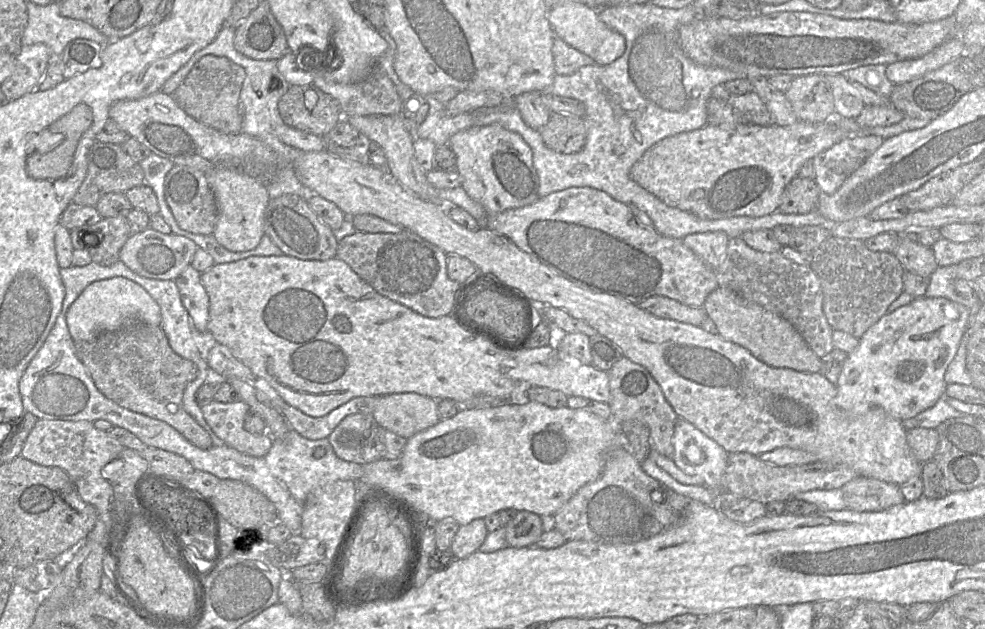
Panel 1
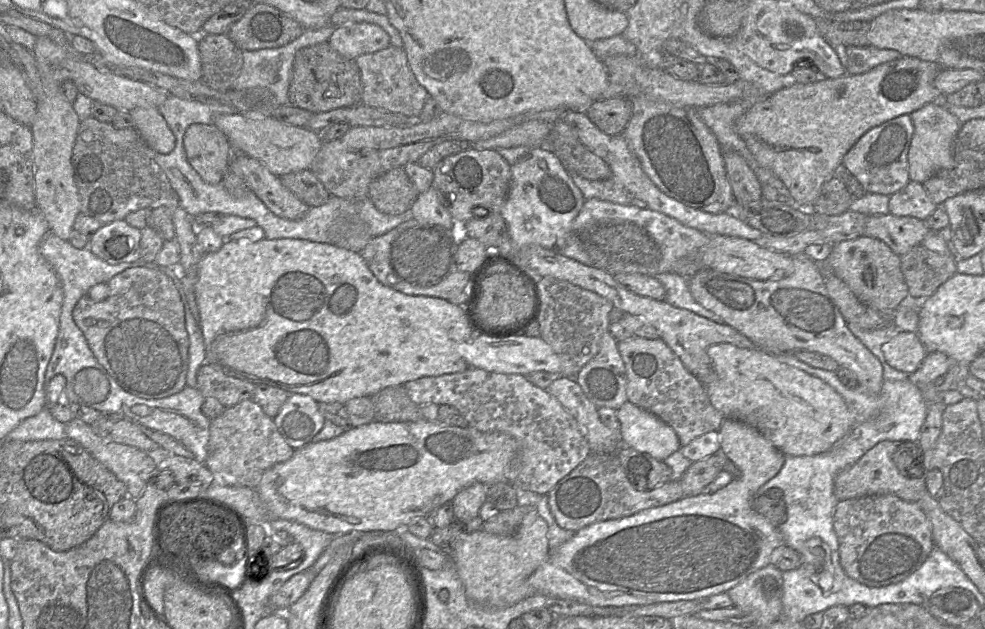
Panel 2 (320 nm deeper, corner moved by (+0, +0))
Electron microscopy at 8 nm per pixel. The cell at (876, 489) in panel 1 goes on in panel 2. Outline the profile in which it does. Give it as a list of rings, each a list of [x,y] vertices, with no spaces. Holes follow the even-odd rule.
[[[892,494],[838,501],[834,530],[842,568],[849,577],[870,587],[903,581],[920,568],[935,547],[930,521],[920,505]]]

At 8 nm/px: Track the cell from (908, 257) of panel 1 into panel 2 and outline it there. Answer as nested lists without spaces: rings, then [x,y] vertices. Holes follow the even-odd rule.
[[[887,213],[869,216],[862,236],[883,241],[895,254],[902,256],[922,244],[929,232],[925,220]]]

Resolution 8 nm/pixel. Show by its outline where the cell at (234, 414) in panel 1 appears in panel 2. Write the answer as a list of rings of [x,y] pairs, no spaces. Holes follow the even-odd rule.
[[[247,399],[225,408],[220,416],[210,420],[204,464],[218,485],[257,488],[264,472],[289,460],[294,451],[279,433],[273,418],[267,416],[252,399]]]

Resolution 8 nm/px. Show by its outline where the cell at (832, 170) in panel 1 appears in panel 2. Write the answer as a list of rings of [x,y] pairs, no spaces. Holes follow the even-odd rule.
[[[910,114],[900,115],[867,131],[847,152],[842,166],[863,186],[866,193],[891,196],[909,181],[908,152],[914,133]]]

